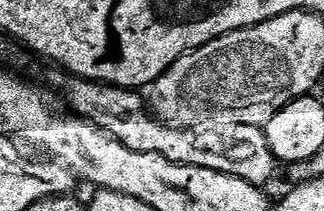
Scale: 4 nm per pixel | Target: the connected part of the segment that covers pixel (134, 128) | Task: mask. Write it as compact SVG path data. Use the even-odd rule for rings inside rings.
M68 78L67 83L67 103L72 112L78 115L80 119L88 119L90 123L96 123L101 129L105 129L121 145L133 149L137 153L161 153L169 157L169 161L180 163L181 165L197 165L201 169L217 169L221 173L229 173L249 181L254 187L266 188L267 182L275 175L275 170L281 167L278 159L275 158L273 149L269 149L267 141L267 132L263 127L254 127L253 125L235 124L220 130L220 135L214 135L211 129L188 129L186 127L170 127L167 123L162 123L159 119L152 117L145 110L145 103L138 99L136 92L131 89L113 87L105 83L97 83L90 79Z

